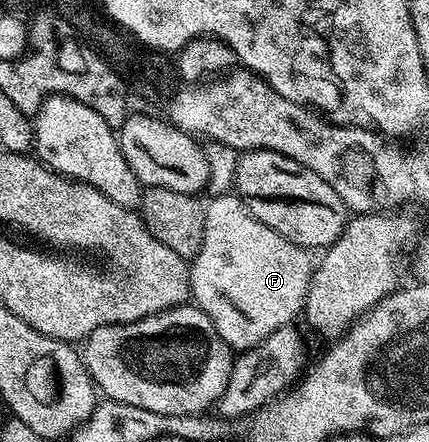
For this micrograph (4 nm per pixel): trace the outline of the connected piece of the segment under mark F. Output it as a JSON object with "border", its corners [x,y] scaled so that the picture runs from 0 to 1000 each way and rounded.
{"border":[[[503,441],[494,452],[483,452],[471,563],[462,563],[443,595],[438,647],[445,683],[480,708],[480,717],[490,717],[508,762],[517,762],[529,785],[550,799],[580,794],[629,762],[629,753],[688,733],[690,719],[702,719],[732,611],[730,588],[718,588],[718,577],[711,561],[667,545],[657,527],[639,527],[629,509],[611,509],[611,500],[583,482],[576,457],[557,441]]]}

